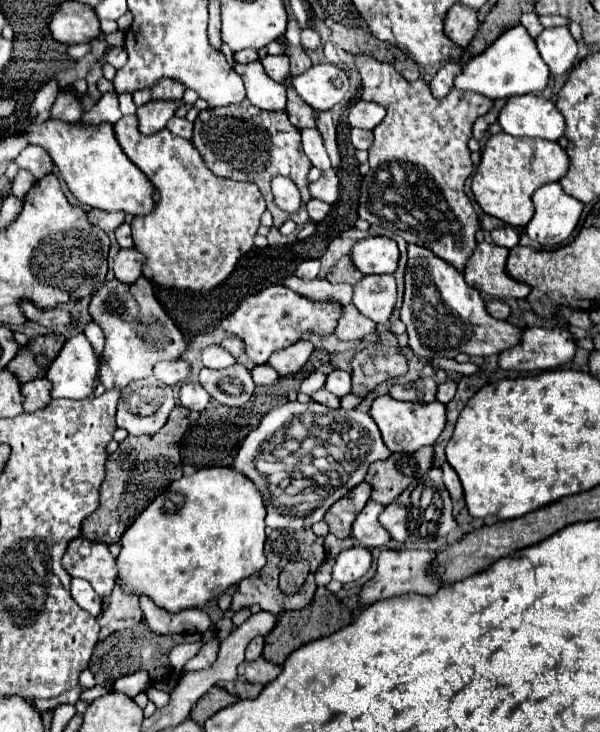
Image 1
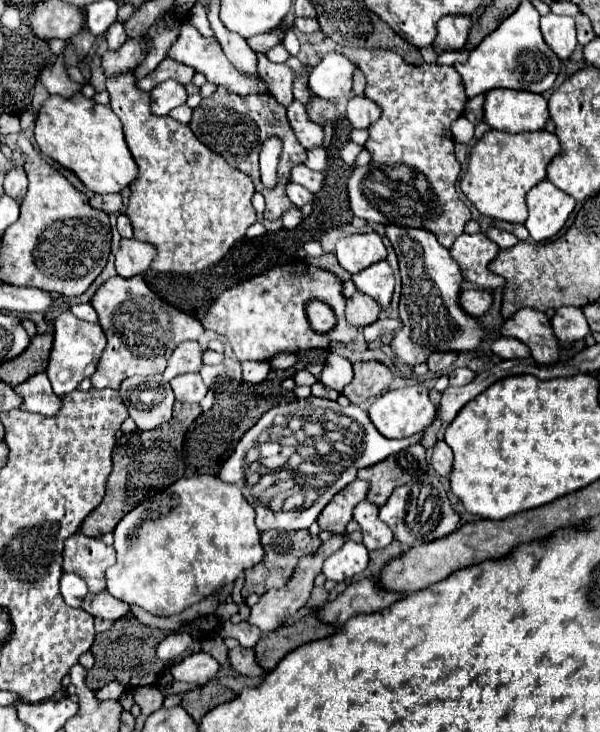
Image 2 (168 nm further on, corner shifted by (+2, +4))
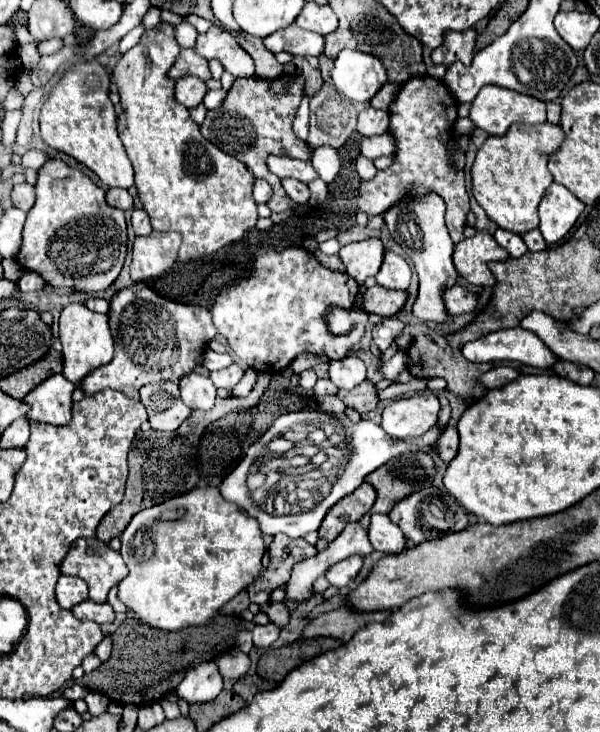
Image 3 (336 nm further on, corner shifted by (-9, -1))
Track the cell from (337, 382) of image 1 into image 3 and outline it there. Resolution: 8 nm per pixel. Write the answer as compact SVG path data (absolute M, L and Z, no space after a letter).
M357 356L333 360L329 364L329 376L337 388L351 390L365 380L365 364Z

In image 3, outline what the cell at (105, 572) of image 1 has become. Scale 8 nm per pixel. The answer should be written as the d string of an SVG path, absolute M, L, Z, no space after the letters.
M79 538L61 562L61 574L79 576L89 586L89 600L105 602L111 586L127 576L127 566L119 552L97 538Z

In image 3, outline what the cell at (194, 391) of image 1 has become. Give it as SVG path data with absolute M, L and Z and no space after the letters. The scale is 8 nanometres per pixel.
M191 372L179 378L179 392L181 392L181 400L191 410L211 410L217 396L217 390L211 378L201 376L197 372Z

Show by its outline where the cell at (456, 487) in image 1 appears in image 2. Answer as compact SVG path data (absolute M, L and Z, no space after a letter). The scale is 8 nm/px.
M438 441L436 447L434 447L434 455L432 455L432 467L436 469L438 475L442 477L450 477L452 473L452 449L444 443L444 441Z

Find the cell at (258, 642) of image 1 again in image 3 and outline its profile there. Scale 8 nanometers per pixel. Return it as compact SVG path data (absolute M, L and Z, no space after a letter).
M269 622L265 626L255 626L253 628L253 644L257 648L269 648L279 638L279 632L281 632L281 628L273 622Z

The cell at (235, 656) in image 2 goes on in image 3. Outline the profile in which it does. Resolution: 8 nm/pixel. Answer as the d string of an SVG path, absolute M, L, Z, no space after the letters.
M227 650L227 652L223 652L221 654L221 660L217 658L215 660L215 664L217 664L217 668L219 668L219 674L227 680L227 678L241 678L243 674L247 674L247 670L249 670L249 656L245 654L245 652L241 652L241 650Z

